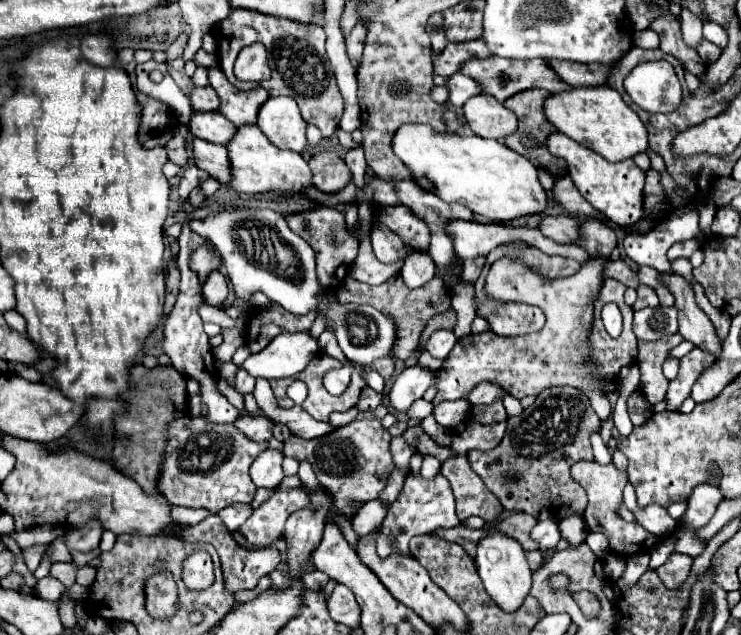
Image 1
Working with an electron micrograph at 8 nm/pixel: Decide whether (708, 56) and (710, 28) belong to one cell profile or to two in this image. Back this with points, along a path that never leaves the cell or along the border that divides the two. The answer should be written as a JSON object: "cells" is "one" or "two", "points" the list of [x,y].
{"cells":"two","points":[[703,39],[709,40],[710,42],[712,42],[712,44],[715,44],[716,46],[718,46],[718,48],[721,49]]}

